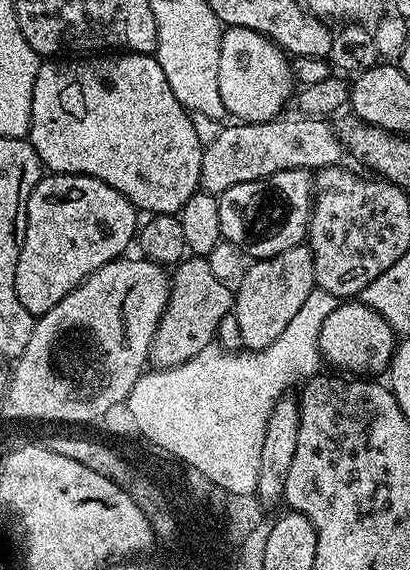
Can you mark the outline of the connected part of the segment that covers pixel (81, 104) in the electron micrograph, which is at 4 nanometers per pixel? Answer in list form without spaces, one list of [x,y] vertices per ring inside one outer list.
[[[119,51],[117,54],[90,54],[85,58],[50,58],[39,63],[36,86],[32,86],[32,114],[28,139],[38,157],[42,159],[43,165],[51,173],[96,178],[112,186],[112,190],[120,190],[124,198],[131,200],[135,208],[146,214],[177,214],[182,211],[184,202],[188,202],[188,198],[192,198],[192,194],[199,191],[202,178],[200,162],[204,140],[198,137],[198,128],[194,123],[195,117],[186,111],[176,94],[172,94],[172,86],[168,86],[168,78],[164,78],[164,70],[160,70],[157,56],[145,52]]]

